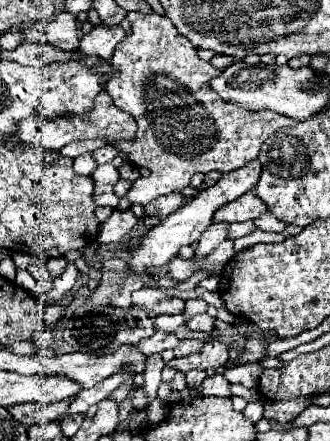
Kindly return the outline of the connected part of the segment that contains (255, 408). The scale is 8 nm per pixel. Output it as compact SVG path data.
M261 397L261 401L253 401L253 403L249 403L247 405L247 409L243 411L243 415L245 415L245 419L249 419L249 421L253 421L253 423L257 423L261 417L263 417L263 407L265 407L265 397Z

